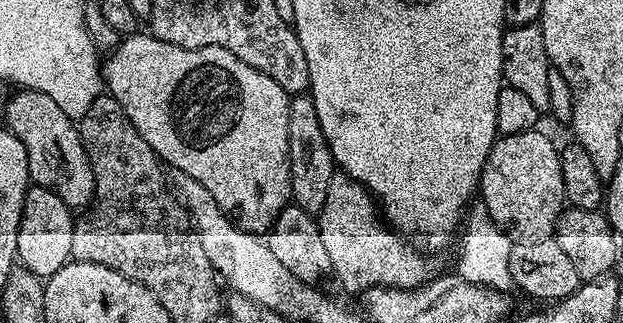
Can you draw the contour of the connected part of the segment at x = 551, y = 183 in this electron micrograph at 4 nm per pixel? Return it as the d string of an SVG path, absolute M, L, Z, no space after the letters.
M541 130L500 136L492 143L490 154L484 160L480 175L479 199L484 201L490 218L517 244L547 240L555 233L556 220L566 207L562 186L560 148Z

